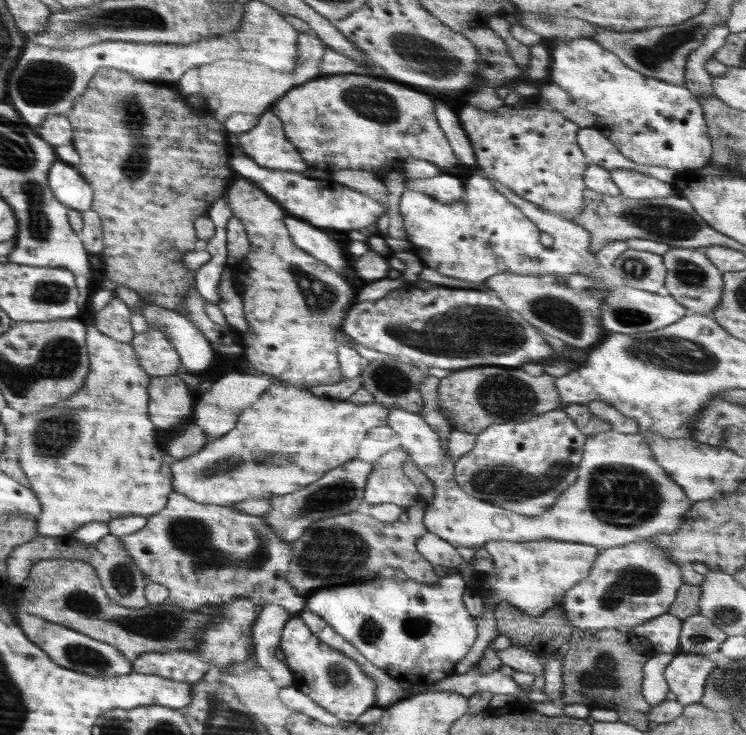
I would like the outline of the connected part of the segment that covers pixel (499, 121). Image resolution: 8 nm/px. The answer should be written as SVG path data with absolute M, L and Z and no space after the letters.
M540 93L523 97L517 105L505 104L495 111L480 110L462 103L458 103L458 106L460 106L457 108L460 124L472 145L480 170L510 186L520 197L565 219L572 220L572 217L580 214L584 207L583 173L588 160L577 142L580 130L578 124L566 120L560 112L550 108L550 104Z

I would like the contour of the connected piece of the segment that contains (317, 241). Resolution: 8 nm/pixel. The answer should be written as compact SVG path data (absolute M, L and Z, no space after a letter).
M284 218L284 224L288 229L290 238L294 240L294 244L302 250L306 250L308 254L314 255L314 258L326 263L330 269L338 272L344 270L346 262L344 256L338 248L338 244L334 240L330 240L322 230L300 222L296 218Z

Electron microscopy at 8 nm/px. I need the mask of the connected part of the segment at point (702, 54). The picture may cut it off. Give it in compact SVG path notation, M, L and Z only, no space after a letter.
M726 22L708 32L704 42L688 56L685 64L685 87L696 95L696 100L704 93L713 93L712 75L704 68L704 63L713 58L713 54L724 46L730 35Z

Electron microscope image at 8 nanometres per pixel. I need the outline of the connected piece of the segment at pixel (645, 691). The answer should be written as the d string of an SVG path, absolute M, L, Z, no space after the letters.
M659 653L649 658L644 666L644 678L641 686L642 697L651 706L658 706L666 700L666 694L671 690L668 688L668 681L664 677L666 666L672 662L676 654Z

